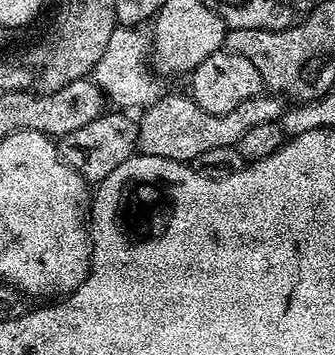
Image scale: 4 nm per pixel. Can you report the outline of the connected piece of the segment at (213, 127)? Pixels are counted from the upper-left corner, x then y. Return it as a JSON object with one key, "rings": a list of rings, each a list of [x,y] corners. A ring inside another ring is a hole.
{"rings":[[[166,92],[141,111],[142,118],[137,119],[137,149],[148,156],[164,156],[168,160],[190,164],[196,156],[212,148],[237,146],[244,132],[256,128],[256,124],[279,121],[284,113],[282,102],[283,99],[279,95],[263,92],[244,100],[244,104],[236,104],[232,112],[213,114],[204,112],[204,108],[200,108],[200,104],[196,104],[189,93]]]}

